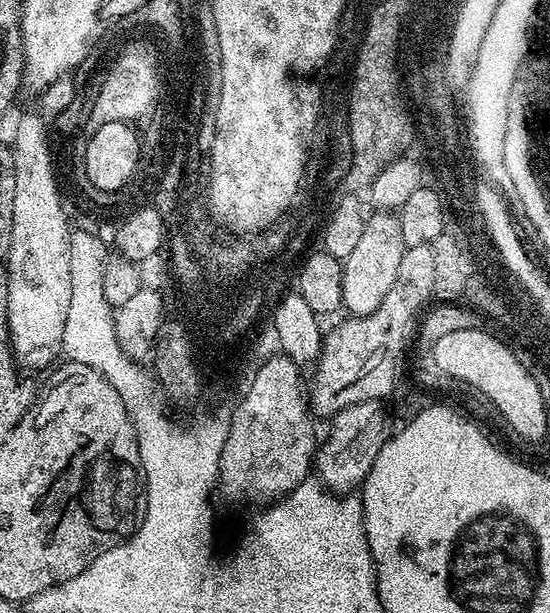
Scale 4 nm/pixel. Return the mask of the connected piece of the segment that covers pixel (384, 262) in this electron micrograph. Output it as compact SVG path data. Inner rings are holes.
M378 210L365 217L360 242L342 266L342 308L348 310L350 316L367 316L379 308L384 302L384 294L388 294L398 280L400 258L406 249L400 222L393 211Z

